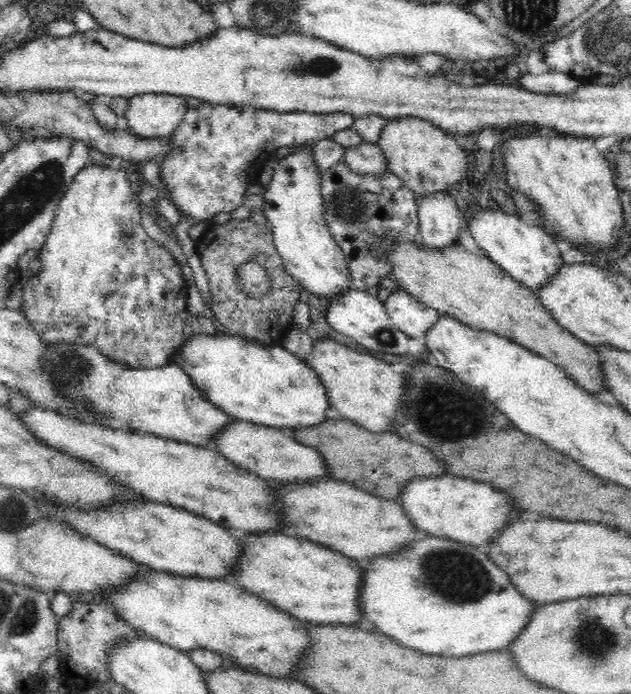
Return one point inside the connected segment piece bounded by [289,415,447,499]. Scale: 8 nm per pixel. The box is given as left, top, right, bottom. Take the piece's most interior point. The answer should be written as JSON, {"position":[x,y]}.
{"position":[382,464]}

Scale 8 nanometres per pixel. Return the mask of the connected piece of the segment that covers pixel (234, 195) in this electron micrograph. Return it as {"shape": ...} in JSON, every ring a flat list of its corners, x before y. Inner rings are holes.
{"shape":[[202,102,197,108,189,107,186,109,184,113,183,121,178,125,178,128,171,134,170,139,171,143,169,144,169,153,165,157,165,159,159,163,159,171,161,172,161,179,163,180,164,188,166,188,166,192,170,195,170,199,174,206,179,210,181,216,188,216,188,218,192,218,192,220,196,220,196,222,207,222,216,214,220,214,220,212,232,212,236,210,236,208,240,208,242,206,242,202,244,202,244,198,246,198,246,190,248,190,248,180,252,180,252,172,260,172,261,164,264,165,271,156,276,155,277,153,287,151,287,149,295,148,298,145,302,145,309,142,316,142,318,140,322,140,325,138,332,138,336,133,340,131,346,130,352,127,354,122,353,116,351,114,347,114,347,112,334,112,330,114,316,114,312,112,278,112,271,111,268,109,257,109,252,105,242,105,240,107,219,104,213,105,209,102]]}

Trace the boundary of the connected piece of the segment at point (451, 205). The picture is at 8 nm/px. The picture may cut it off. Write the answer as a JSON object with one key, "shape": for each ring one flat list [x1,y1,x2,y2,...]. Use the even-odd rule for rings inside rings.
{"shape":[[436,192,432,196,416,195,416,203,423,246,444,250,446,246,458,244,462,217,454,197,448,192]]}

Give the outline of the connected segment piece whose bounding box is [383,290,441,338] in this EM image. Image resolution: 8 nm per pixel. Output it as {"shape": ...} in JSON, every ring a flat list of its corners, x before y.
{"shape":[[404,290,390,294,383,304,392,324,409,338,427,334,441,315,439,311,420,303,420,300]]}

